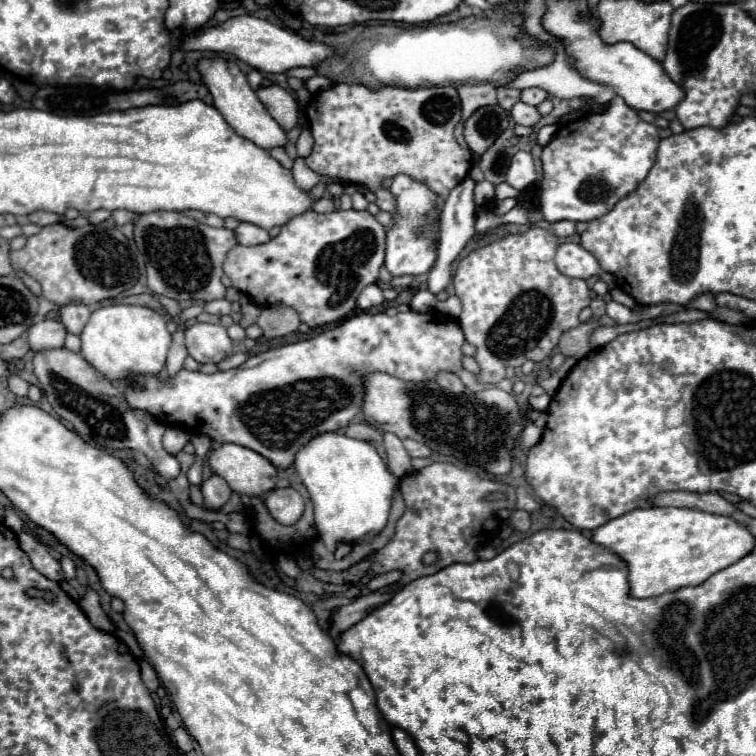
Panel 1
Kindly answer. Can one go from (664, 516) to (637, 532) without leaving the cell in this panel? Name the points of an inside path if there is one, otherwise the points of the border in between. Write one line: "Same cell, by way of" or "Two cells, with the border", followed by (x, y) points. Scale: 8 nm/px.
Same cell, by way of (650, 532)

